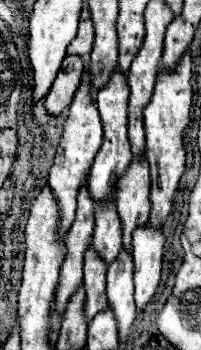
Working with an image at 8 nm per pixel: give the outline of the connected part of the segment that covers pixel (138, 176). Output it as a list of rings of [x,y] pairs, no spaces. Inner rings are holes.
[[[132,161],[128,171],[118,183],[116,207],[122,221],[122,243],[126,251],[132,251],[132,231],[144,227],[150,217],[150,173],[148,161]]]

